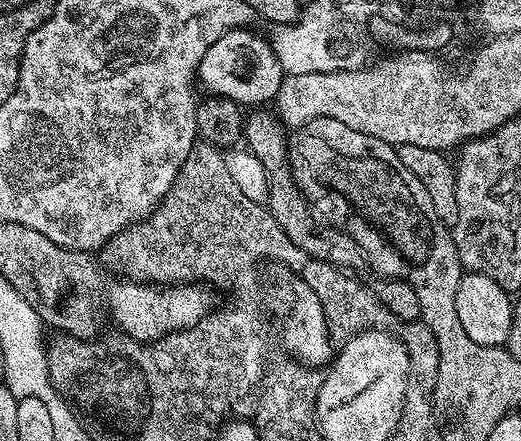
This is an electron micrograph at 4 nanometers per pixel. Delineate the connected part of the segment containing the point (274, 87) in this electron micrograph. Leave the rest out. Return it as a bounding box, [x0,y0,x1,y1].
[196,28,281,108]

